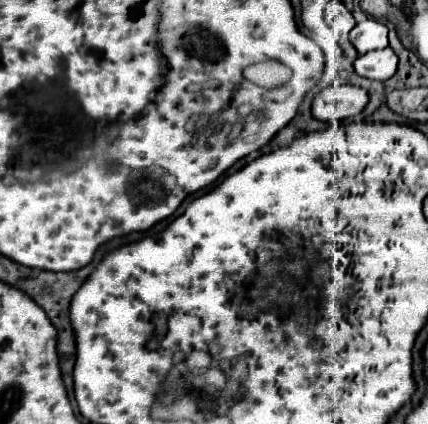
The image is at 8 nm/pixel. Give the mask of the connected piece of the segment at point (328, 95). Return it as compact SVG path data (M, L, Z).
M332 84L314 96L312 116L318 120L336 124L336 122L342 122L344 118L350 118L362 112L366 102L368 102L366 90L350 84L344 84L344 86Z

